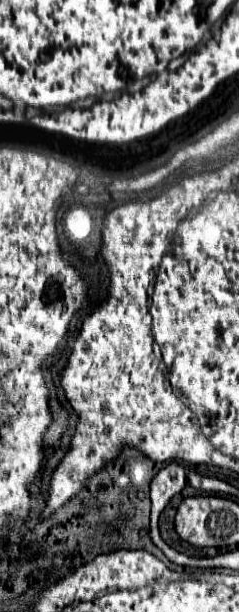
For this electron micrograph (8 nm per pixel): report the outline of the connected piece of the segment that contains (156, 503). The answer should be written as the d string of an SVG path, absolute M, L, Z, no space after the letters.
M171 462L167 464L163 470L157 472L157 476L151 480L150 483L150 524L149 535L153 544L175 564L181 566L181 552L173 550L171 546L167 546L159 534L159 514L161 510L167 506L167 502L177 494L181 492L185 486L193 486L193 488L201 488L203 482L201 482L201 476L187 470L185 466L177 464L177 462Z

